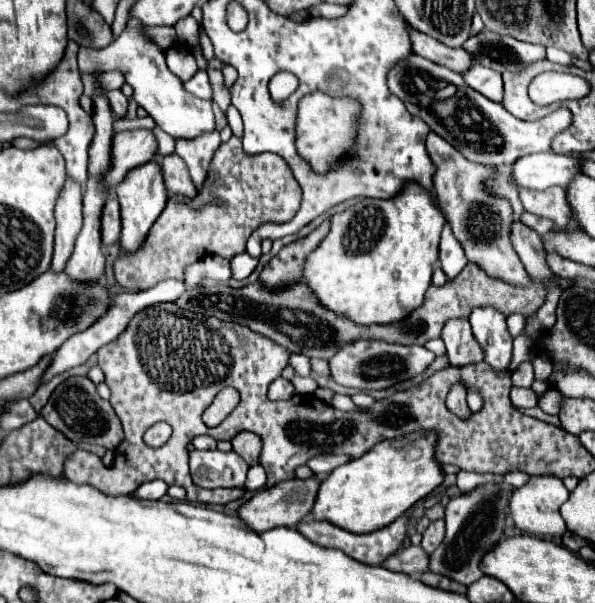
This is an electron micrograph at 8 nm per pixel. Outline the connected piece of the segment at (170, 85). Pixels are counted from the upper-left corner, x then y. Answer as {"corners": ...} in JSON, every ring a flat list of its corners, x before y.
{"corners":[[128,19,126,29,118,39,114,39,112,45,106,49,86,49,80,47,78,53,78,65,82,73,107,72,120,70,126,75,126,83,134,89,134,101,144,107,150,117,156,121,156,125,166,131,174,139,194,139,214,129,214,113,212,103,202,101,188,91,184,91,182,81,174,77,166,65,164,51,154,45,146,35,140,33,140,27,136,21]]}

